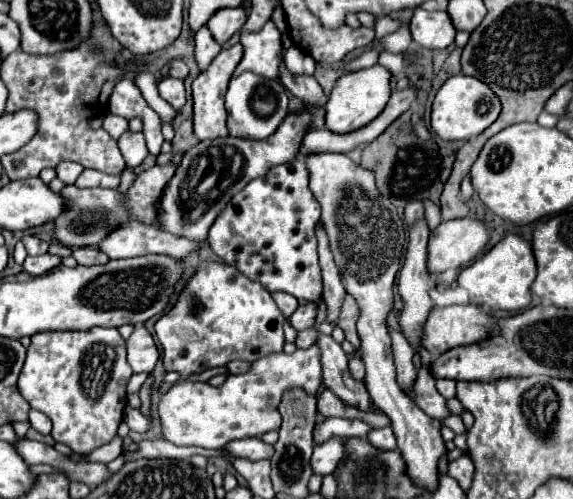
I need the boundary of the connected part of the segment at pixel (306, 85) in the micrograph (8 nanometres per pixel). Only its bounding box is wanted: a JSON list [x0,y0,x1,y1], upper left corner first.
[280,58,326,128]

